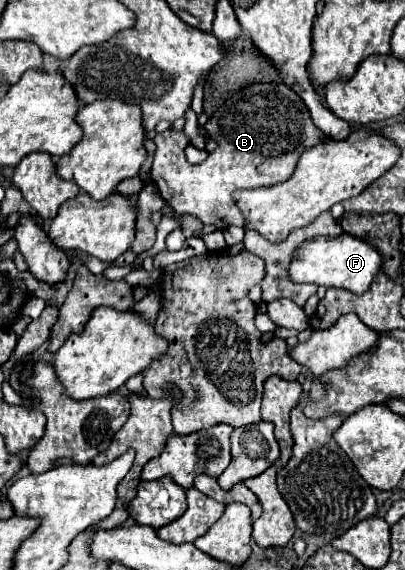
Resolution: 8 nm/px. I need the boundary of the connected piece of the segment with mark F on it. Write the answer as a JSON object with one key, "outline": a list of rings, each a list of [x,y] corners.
{"outline":[[[343,233],[333,239],[317,237],[301,243],[299,249],[293,253],[289,273],[295,283],[317,283],[317,285],[325,285],[327,289],[329,287],[349,289],[361,295],[371,287],[371,281],[381,269],[381,261],[383,261],[383,253],[379,253],[373,245],[367,245],[367,241],[359,241],[357,237]]]}

